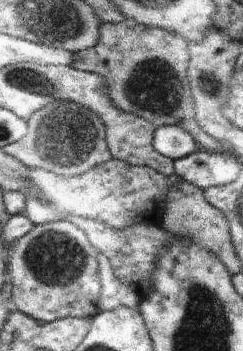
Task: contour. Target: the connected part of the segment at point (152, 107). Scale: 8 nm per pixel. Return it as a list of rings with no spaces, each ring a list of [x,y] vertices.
[[[124,20],[102,24],[98,30],[98,44],[78,54],[78,66],[100,74],[104,82],[108,82],[108,94],[116,108],[152,122],[156,129],[165,125],[178,126],[192,136],[199,151],[224,154],[226,148],[201,130],[194,119],[193,99],[186,78],[188,58],[187,43],[180,36]]]

